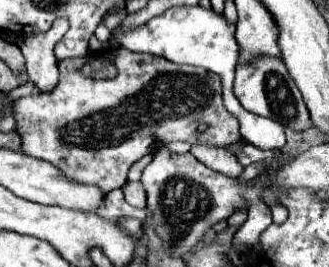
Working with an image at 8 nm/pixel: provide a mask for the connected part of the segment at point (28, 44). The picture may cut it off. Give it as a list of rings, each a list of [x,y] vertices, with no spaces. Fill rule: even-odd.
[[[58,18],[48,32],[24,36],[18,42],[26,58],[30,82],[42,92],[52,92],[52,88],[56,88],[58,84],[58,60],[54,56],[54,46],[56,42],[60,42],[66,30],[68,30],[68,20]]]

